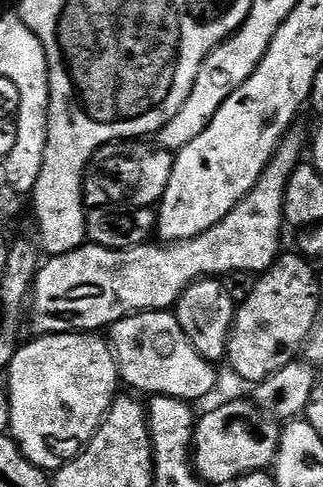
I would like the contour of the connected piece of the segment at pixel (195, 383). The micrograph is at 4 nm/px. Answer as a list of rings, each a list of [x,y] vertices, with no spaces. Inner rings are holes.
[[[142,310],[108,327],[107,341],[117,360],[117,373],[138,395],[177,398],[197,404],[217,386],[218,367],[195,352],[183,332],[176,313],[168,310]]]

